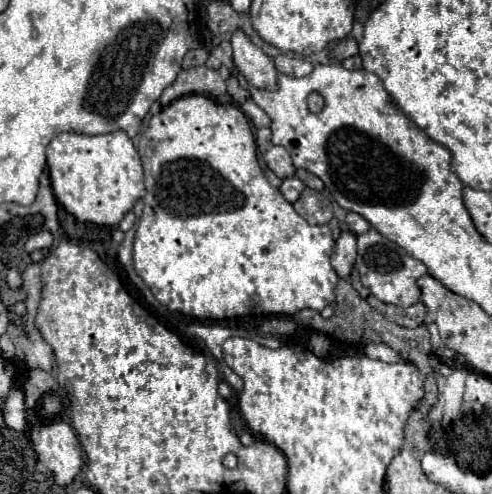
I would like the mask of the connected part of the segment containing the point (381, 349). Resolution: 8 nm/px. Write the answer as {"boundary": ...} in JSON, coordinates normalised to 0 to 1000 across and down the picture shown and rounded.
{"boundary":[[[750,694],[738,702],[738,715],[754,727],[778,727],[783,735],[811,735],[811,731],[823,731],[823,735],[835,735],[827,727],[819,727],[807,711],[799,711],[791,698],[783,694]]]}

